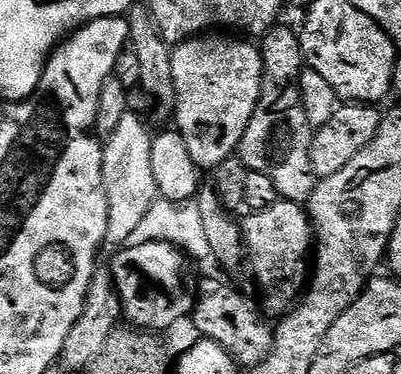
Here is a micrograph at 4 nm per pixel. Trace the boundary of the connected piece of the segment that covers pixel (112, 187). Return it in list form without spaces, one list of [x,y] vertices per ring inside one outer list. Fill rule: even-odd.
[[[127,113],[124,121],[116,125],[116,133],[112,133],[112,137],[104,143],[102,168],[108,197],[108,217],[117,230],[119,227],[123,236],[136,229],[142,216],[152,209],[155,200],[159,198],[156,181],[152,177],[153,144],[152,131],[149,131],[134,113]]]

